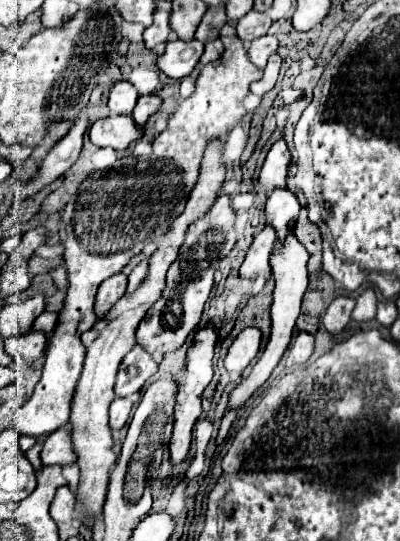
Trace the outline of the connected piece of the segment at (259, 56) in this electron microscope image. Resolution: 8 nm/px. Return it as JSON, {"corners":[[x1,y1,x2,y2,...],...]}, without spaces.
{"corners":[[265,35,265,37,259,37,255,41,249,43,249,59,253,65,257,65,259,69,265,69,267,65,267,59,269,55,273,55,277,51,277,37,271,37,271,35]]}

